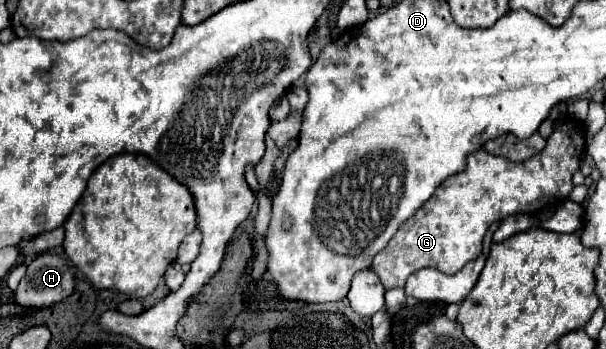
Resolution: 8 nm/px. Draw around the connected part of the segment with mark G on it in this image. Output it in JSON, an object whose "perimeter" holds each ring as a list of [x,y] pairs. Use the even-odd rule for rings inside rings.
{"perimeter":[[[558,119],[554,125],[554,133],[548,137],[548,145],[542,153],[538,153],[536,157],[524,161],[524,163],[512,163],[506,157],[498,157],[498,155],[488,155],[484,149],[472,153],[468,157],[468,169],[448,177],[434,193],[432,199],[428,199],[424,203],[424,207],[420,207],[408,221],[404,221],[400,225],[400,229],[396,231],[396,235],[392,237],[392,241],[388,243],[388,247],[384,251],[380,251],[374,257],[374,265],[372,269],[376,271],[376,275],[380,275],[384,289],[394,289],[394,287],[404,287],[408,275],[412,275],[414,271],[420,271],[424,267],[434,267],[442,273],[458,273],[468,261],[476,259],[482,253],[482,239],[486,235],[486,229],[500,219],[506,219],[508,215],[516,215],[516,213],[534,213],[540,209],[540,203],[560,203],[568,197],[568,193],[572,191],[572,175],[580,165],[580,157],[584,153],[586,147],[586,135],[584,135],[584,127],[580,121],[576,119]]]}

